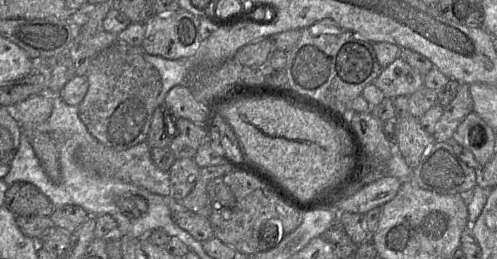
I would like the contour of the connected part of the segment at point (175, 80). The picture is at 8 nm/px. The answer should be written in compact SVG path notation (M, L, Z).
M145 54L145 59L159 72L162 82L161 92L156 99L156 108L163 105L169 90L177 85L184 84L189 69L189 60L169 60L155 55Z

